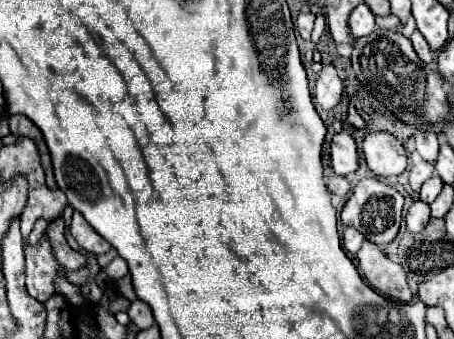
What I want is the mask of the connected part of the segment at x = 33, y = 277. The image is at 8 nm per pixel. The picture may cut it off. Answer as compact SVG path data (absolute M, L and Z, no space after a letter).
M44 237L38 247L26 247L24 251L26 251L26 289L34 299L46 301L54 293L54 275L58 267L48 237Z

